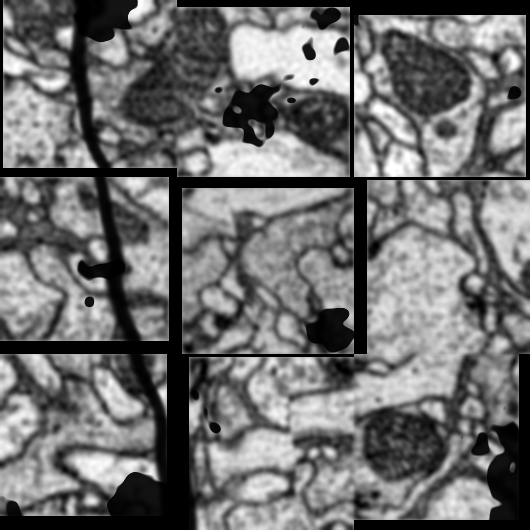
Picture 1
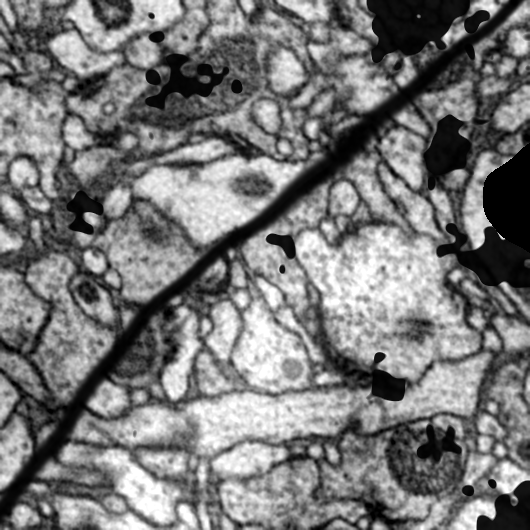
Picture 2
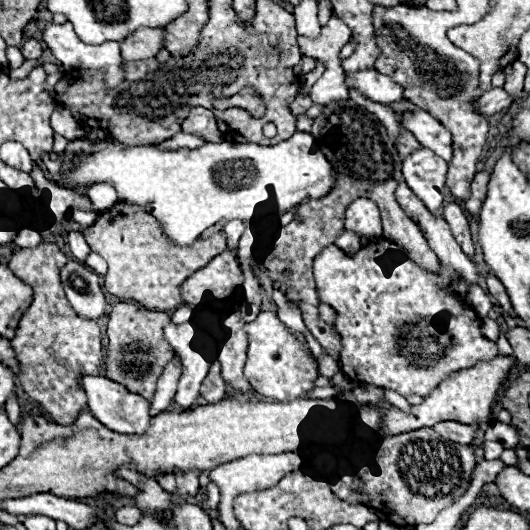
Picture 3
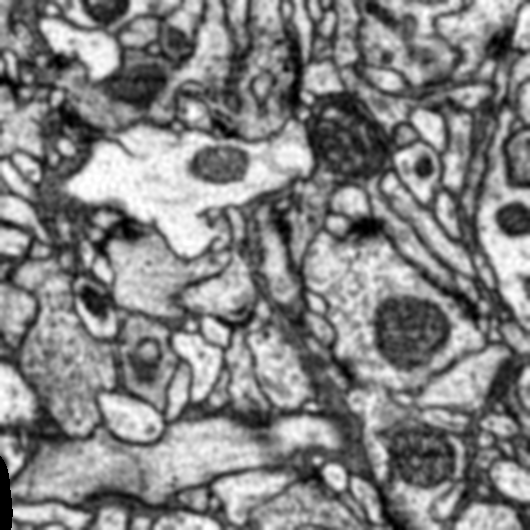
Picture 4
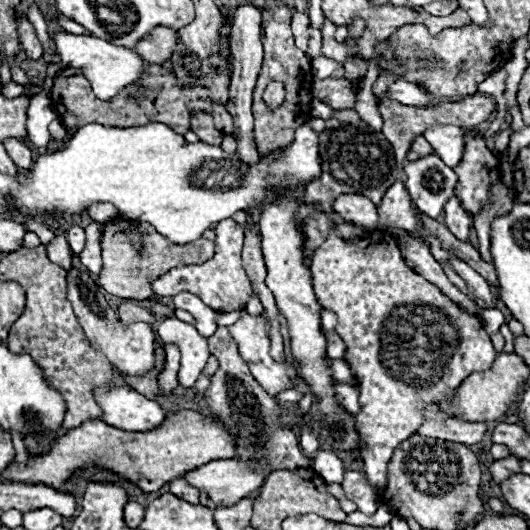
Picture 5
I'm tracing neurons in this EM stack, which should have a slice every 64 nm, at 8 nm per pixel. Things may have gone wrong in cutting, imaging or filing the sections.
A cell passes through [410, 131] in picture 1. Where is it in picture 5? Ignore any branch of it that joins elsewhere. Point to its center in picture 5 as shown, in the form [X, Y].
[449, 141]

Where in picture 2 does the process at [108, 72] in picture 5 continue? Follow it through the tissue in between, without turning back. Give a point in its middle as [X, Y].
[70, 51]

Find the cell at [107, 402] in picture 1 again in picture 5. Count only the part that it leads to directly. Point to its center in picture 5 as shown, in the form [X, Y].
[123, 408]

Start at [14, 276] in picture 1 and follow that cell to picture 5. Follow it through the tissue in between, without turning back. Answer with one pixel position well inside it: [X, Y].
[5, 299]

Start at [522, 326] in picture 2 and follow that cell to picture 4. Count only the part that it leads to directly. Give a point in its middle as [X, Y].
[523, 345]

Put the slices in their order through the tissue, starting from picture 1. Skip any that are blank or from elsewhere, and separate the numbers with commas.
1, 2, 3, 4, 5

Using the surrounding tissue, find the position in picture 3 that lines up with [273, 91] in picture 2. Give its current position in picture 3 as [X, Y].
[260, 78]

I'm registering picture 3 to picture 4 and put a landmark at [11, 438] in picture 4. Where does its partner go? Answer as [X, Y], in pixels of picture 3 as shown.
[1, 427]

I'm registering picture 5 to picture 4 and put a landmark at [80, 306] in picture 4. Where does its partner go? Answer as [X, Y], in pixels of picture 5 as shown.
[70, 295]

